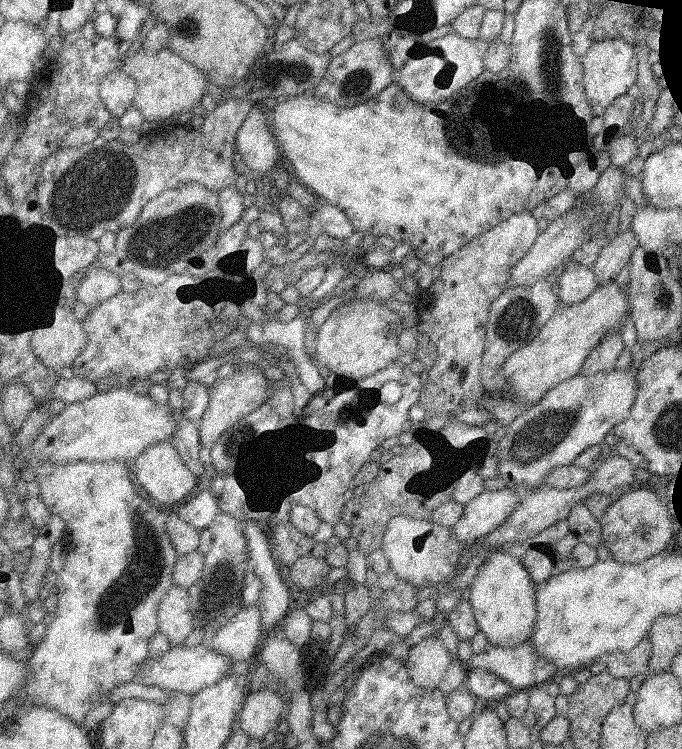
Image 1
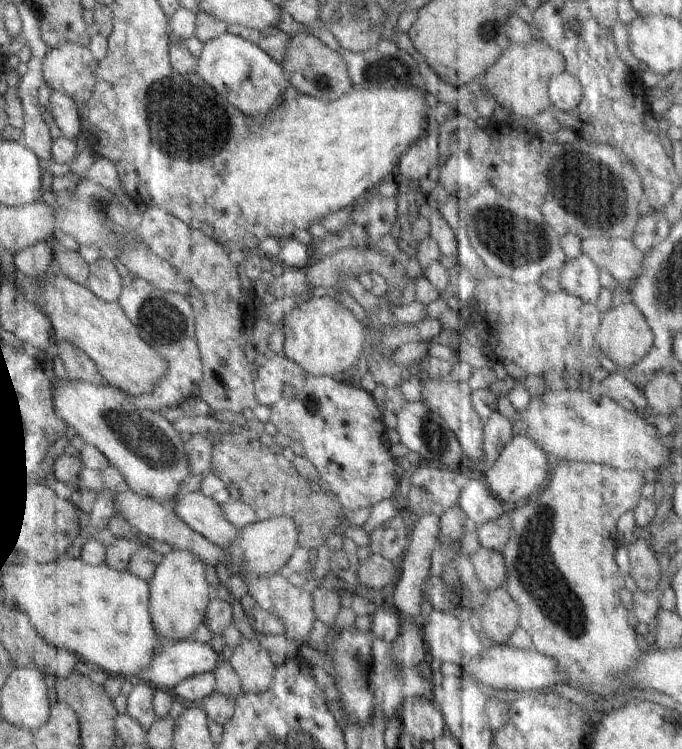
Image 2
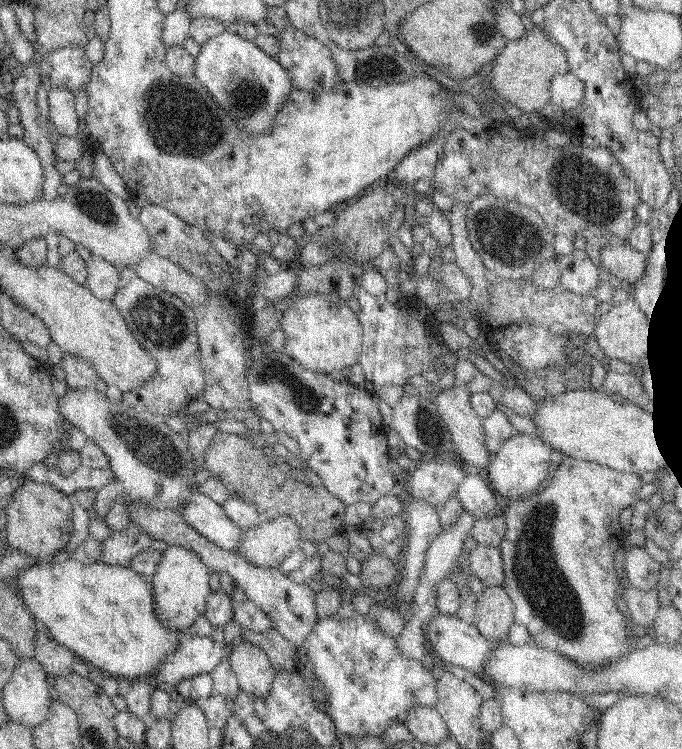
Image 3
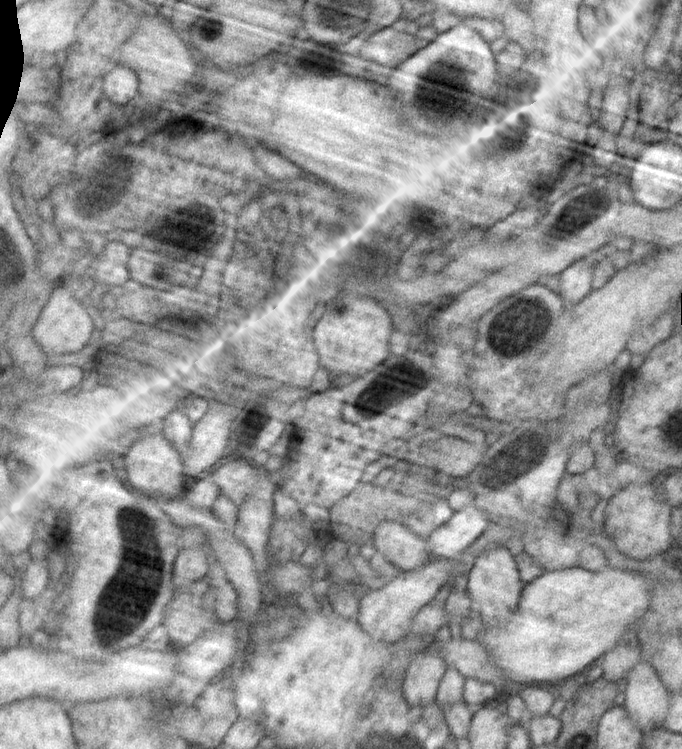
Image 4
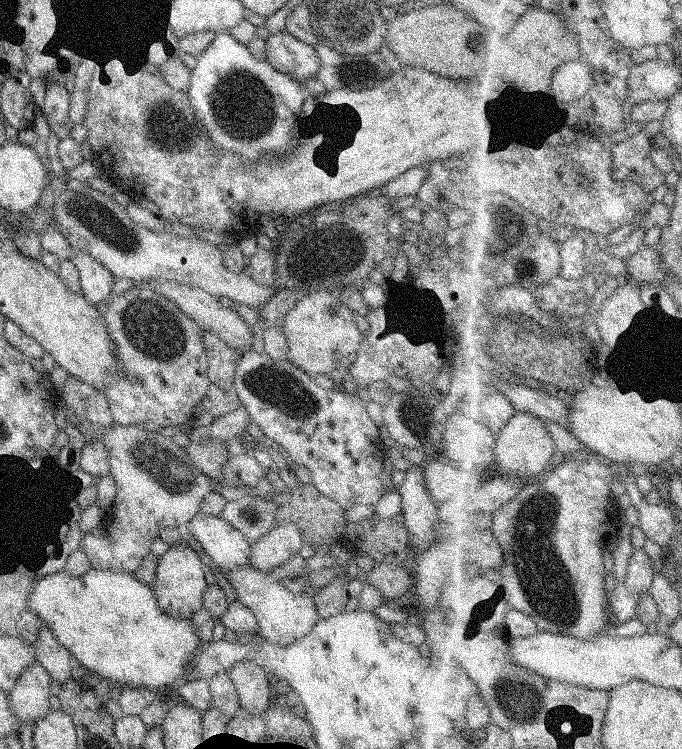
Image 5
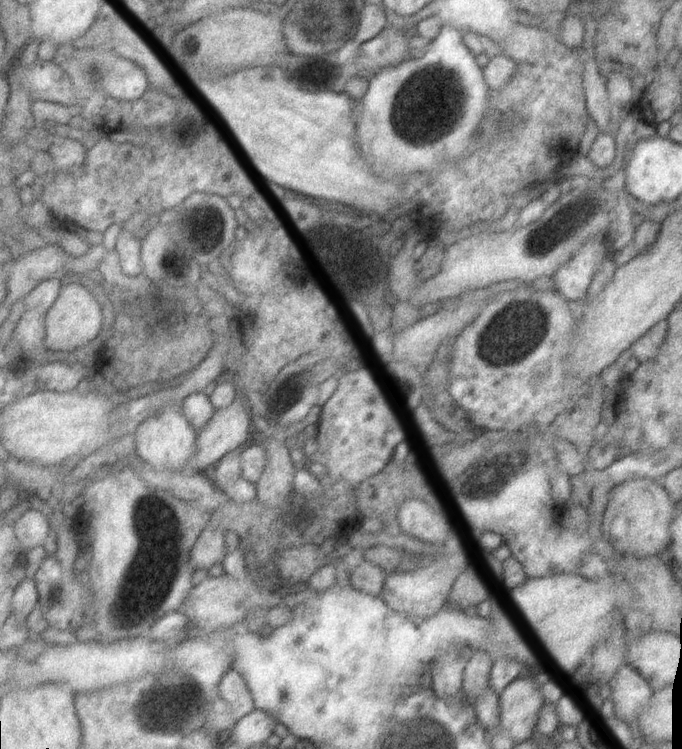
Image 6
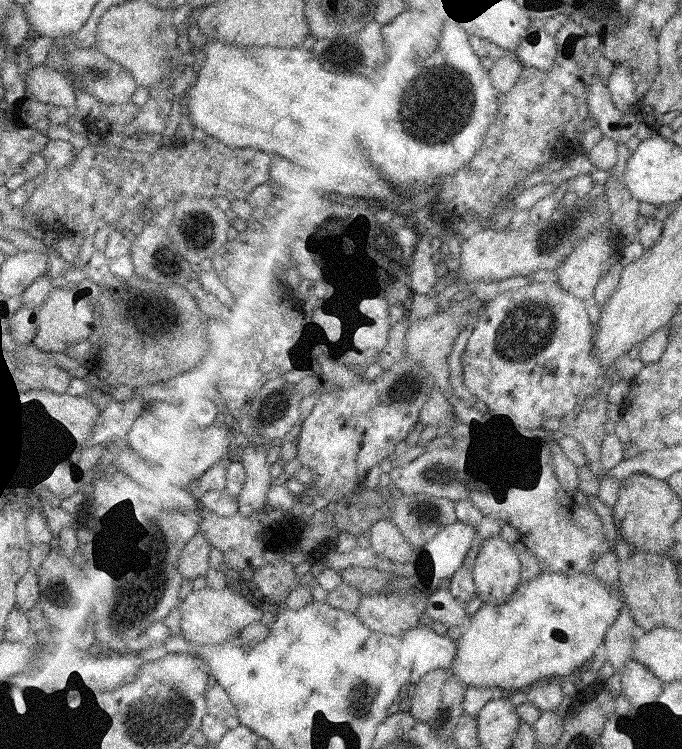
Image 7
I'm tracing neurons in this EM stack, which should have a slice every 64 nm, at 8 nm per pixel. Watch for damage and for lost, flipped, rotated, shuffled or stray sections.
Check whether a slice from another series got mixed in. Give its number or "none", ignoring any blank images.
none

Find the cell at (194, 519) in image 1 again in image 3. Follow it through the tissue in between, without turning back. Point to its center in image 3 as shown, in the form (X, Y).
(480, 500)

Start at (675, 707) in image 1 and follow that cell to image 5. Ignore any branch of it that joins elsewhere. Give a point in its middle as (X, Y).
(28, 699)

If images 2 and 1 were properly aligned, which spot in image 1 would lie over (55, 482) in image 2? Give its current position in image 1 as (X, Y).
(626, 482)

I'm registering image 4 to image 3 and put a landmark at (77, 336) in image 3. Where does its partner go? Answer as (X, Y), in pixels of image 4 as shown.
(597, 341)

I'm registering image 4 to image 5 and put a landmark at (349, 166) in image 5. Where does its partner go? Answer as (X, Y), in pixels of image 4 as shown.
(338, 153)

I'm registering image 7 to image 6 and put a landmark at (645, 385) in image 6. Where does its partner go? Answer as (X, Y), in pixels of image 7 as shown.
(649, 387)

